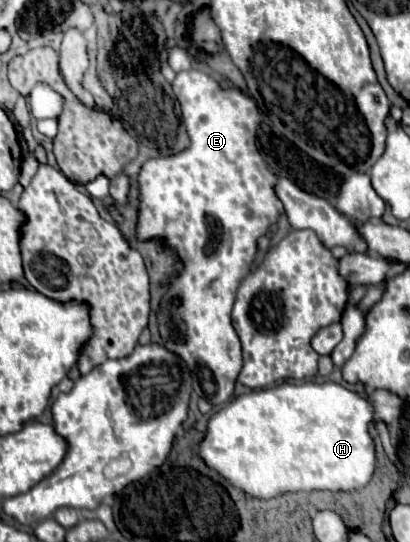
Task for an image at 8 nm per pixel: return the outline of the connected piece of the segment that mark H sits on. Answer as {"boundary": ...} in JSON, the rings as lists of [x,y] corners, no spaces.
{"boundary":[[[308,381],[300,385],[282,383],[228,401],[224,409],[208,421],[200,457],[234,487],[258,499],[272,499],[290,491],[354,491],[368,485],[376,467],[374,439],[368,431],[368,425],[374,421],[374,403],[370,397],[360,397],[344,385],[332,381]]]}

